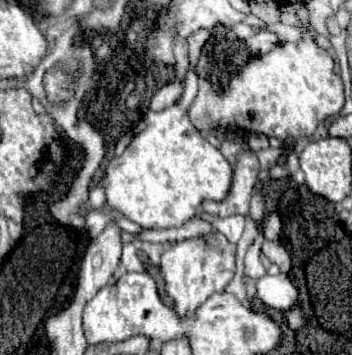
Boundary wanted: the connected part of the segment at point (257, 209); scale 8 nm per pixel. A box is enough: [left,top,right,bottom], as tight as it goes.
[249,181,265,225]

